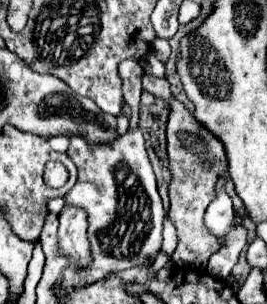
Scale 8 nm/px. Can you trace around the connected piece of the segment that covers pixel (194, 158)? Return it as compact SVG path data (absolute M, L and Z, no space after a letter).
M179 101L171 103L171 115L167 123L167 151L169 151L169 171L171 171L171 185L169 185L169 211L171 221L175 221L179 245L173 253L175 265L187 265L191 269L205 269L209 257L219 251L221 239L215 237L204 225L204 215L209 203L215 199L215 183L219 177L227 175L227 155L221 141L195 119L195 115Z

